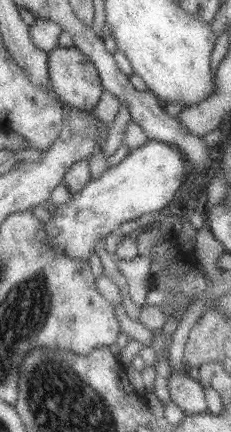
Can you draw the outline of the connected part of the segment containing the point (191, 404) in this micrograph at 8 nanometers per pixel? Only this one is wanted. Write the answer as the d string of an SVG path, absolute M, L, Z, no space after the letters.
M172 372L167 382L169 401L172 401L185 415L207 413L203 386L191 379L187 373Z

